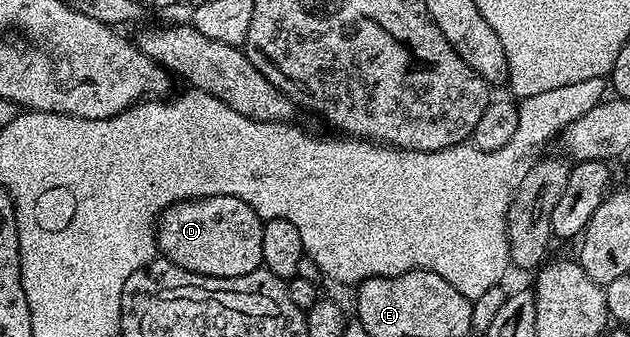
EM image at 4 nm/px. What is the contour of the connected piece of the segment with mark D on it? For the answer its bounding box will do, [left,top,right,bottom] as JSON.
[157,195,263,277]

